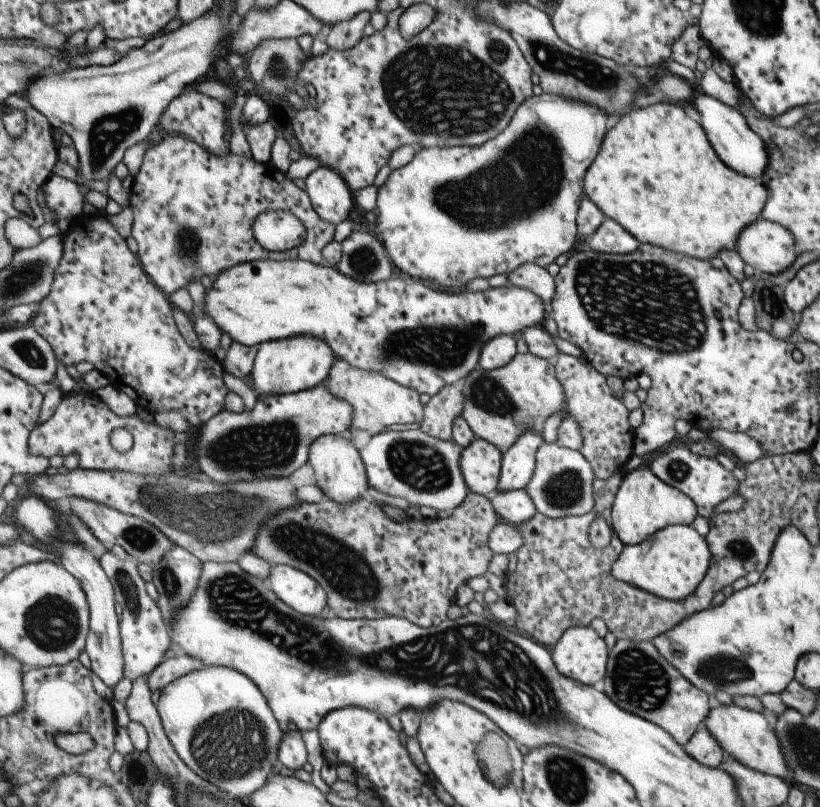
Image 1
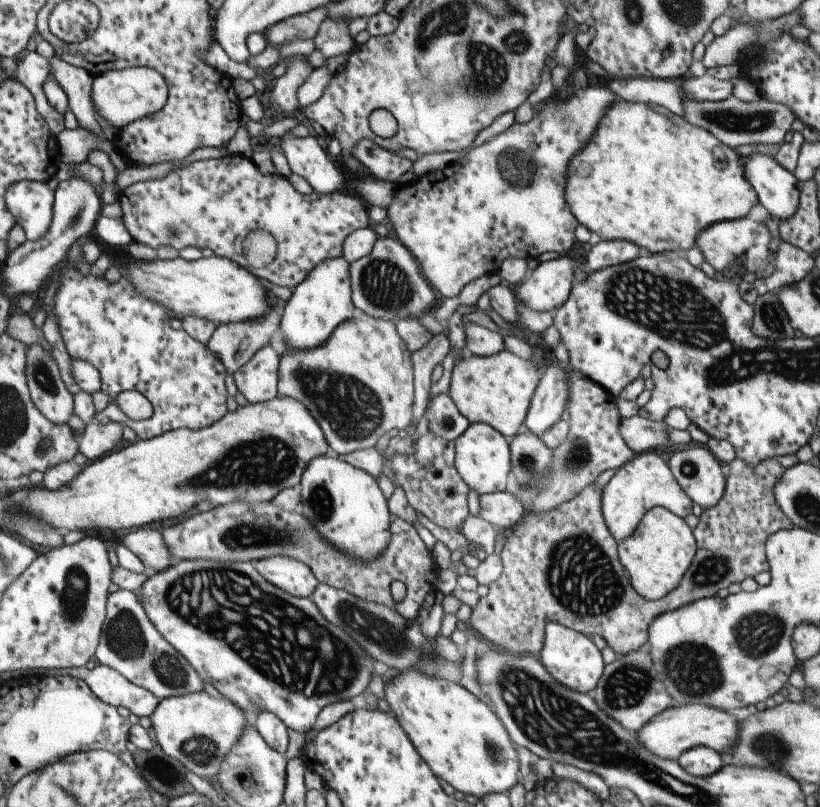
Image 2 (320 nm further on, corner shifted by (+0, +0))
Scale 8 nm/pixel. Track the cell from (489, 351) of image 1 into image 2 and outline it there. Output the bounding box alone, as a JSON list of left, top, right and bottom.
[463,324,503,357]

